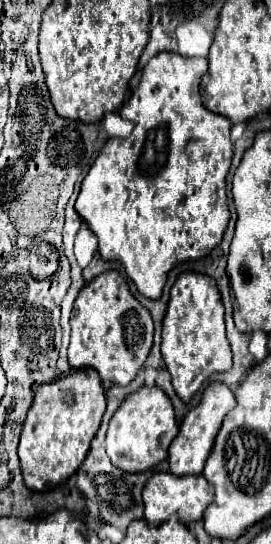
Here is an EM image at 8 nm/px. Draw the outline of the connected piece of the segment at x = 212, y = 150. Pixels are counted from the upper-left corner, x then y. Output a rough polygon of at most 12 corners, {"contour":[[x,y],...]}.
{"contour":[[159,53],[75,211],[141,295],[229,225],[205,57]]}

